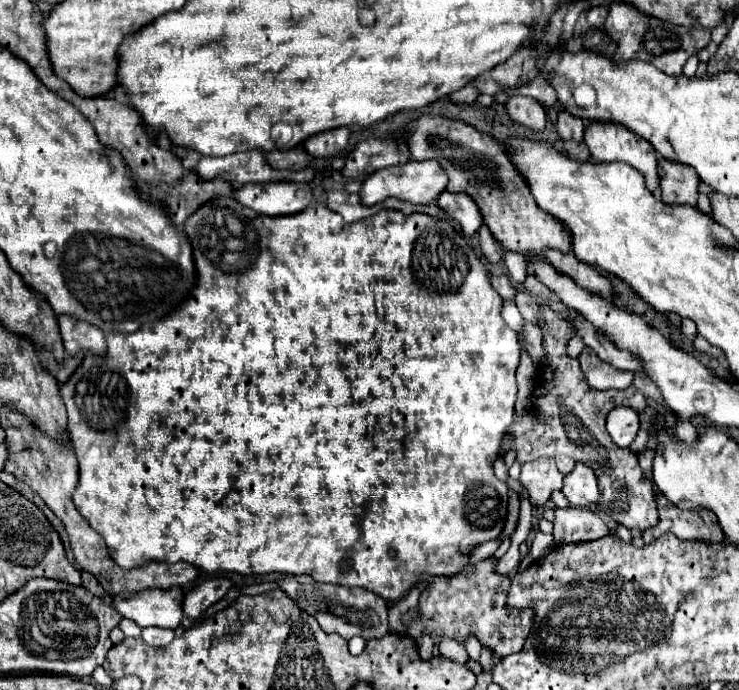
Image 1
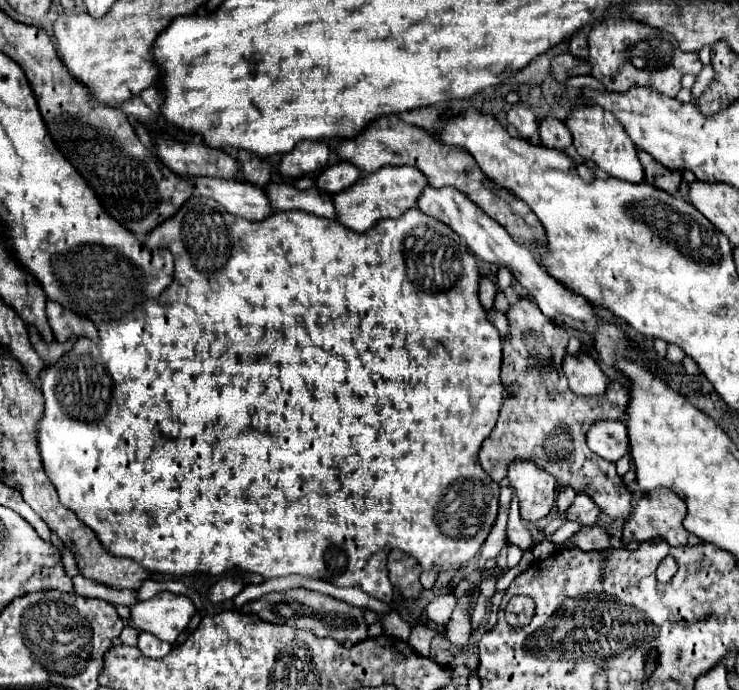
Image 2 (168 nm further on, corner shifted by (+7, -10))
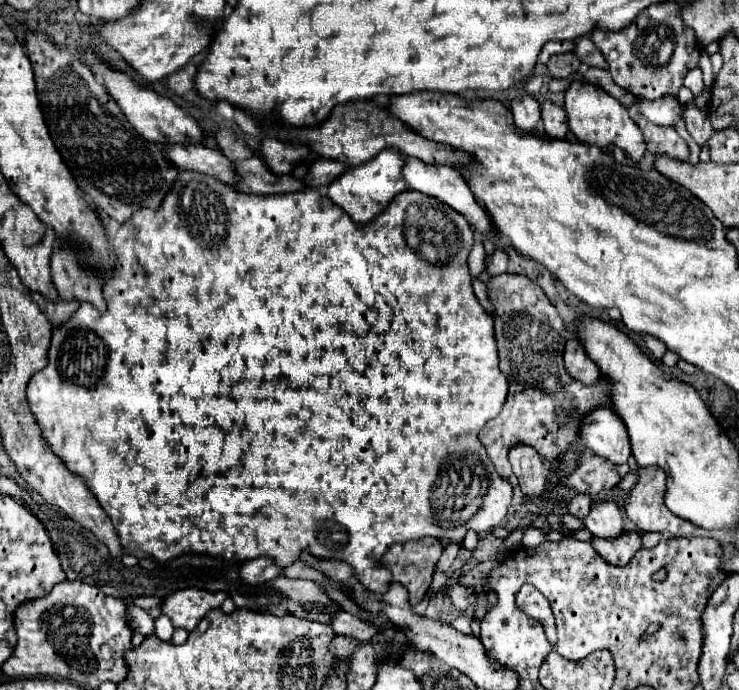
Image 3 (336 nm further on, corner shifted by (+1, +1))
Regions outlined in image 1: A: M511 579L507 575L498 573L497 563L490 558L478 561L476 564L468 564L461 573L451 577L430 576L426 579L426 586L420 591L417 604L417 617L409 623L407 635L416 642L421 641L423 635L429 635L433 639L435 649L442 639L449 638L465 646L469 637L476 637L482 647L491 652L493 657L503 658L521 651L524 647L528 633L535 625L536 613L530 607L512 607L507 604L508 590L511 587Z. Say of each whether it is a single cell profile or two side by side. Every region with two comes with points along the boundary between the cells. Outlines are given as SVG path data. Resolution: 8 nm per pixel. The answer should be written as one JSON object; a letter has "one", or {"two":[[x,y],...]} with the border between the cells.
{"A":"one"}

